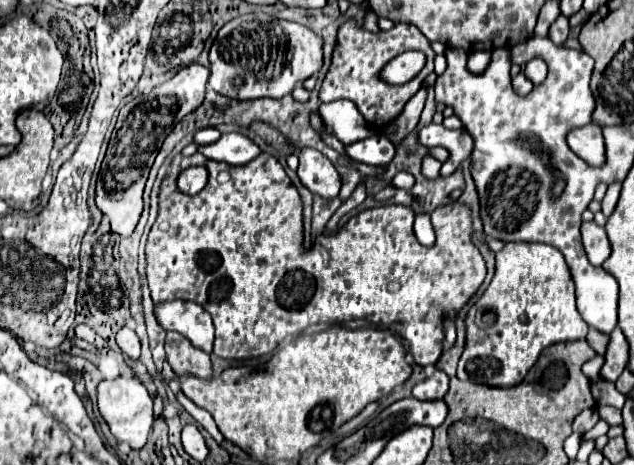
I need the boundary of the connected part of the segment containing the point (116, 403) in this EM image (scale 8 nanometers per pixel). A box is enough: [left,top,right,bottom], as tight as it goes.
[98,377,154,449]

